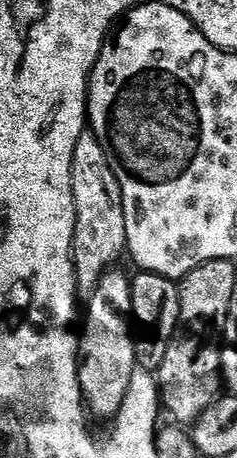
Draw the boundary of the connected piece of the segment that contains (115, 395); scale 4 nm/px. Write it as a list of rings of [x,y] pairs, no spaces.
[[[110,270],[103,279],[97,283],[97,291],[88,297],[89,313],[84,313],[85,336],[81,340],[83,359],[80,361],[81,390],[85,394],[87,408],[94,417],[106,416],[112,418],[123,406],[127,398],[127,390],[131,386],[135,373],[139,368],[137,355],[137,340],[135,339],[135,284],[125,272]]]

